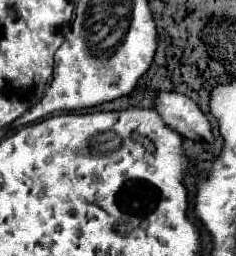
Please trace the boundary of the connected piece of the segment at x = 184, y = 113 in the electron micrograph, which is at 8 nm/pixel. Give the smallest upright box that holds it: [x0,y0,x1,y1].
[154,92,212,140]

